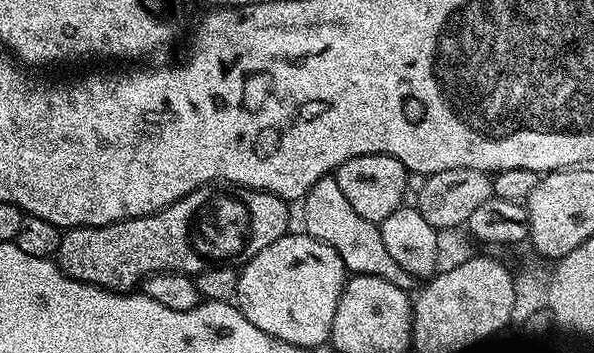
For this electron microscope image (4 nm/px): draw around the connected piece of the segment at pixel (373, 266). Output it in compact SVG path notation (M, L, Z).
M325 177L317 181L302 200L304 206L304 227L303 230L310 237L330 245L338 257L342 257L342 265L345 272L352 275L373 275L382 277L402 290L411 292L413 290L414 276L406 273L390 253L386 253L386 245L382 245L382 233L377 224L366 221L366 217L358 217L354 213L349 199L342 194L335 177Z

